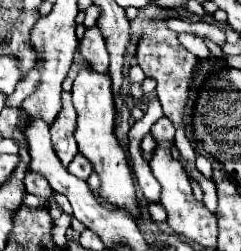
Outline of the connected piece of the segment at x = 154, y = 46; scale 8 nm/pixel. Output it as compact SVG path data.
M155 20L155 22L143 24L143 36L141 36L139 46L137 46L137 62L143 68L145 76L151 76L157 80L157 96L159 96L159 102L163 106L165 116L175 124L175 130L177 130L175 146L177 146L181 158L187 164L195 164L195 148L193 148L191 140L187 138L183 122L181 122L183 110L187 106L187 96L189 96L187 90L189 90L189 84L193 80L193 72L195 72L193 70L195 68L195 56L179 44L177 34L171 32L163 20Z

